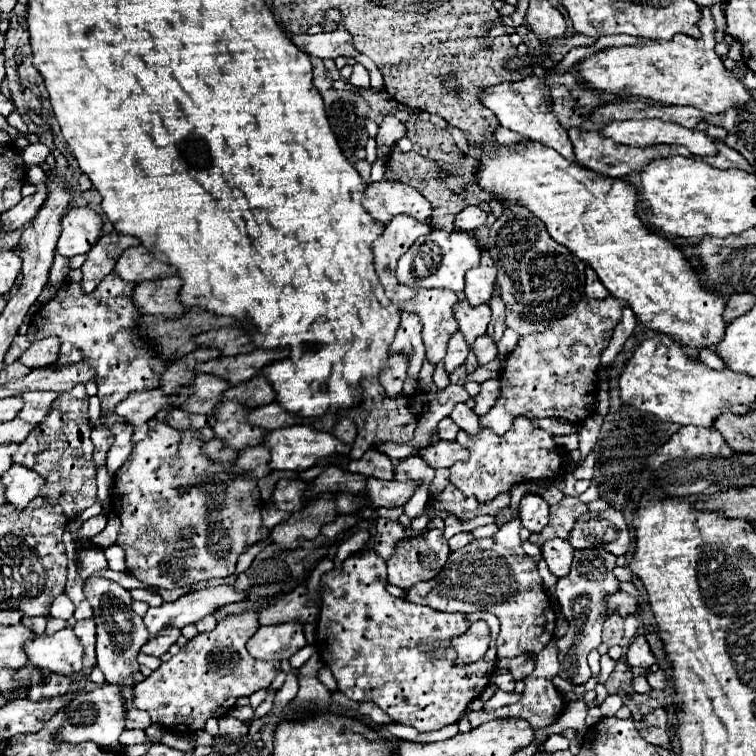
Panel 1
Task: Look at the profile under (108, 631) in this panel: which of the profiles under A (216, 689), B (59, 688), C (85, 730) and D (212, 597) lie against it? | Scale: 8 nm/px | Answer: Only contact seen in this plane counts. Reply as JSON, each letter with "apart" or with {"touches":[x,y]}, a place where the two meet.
{"A":{"touches":[136,706]},"B":"apart","C":{"touches":[122,697]},"D":{"touches":[145,628]}}

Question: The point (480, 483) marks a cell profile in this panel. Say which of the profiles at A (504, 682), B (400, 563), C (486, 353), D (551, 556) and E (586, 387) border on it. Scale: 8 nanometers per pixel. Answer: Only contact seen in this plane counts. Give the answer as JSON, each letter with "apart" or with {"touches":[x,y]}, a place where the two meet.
{"A":"apart","B":"apart","C":"apart","D":"apart","E":{"touches":[507,429]}}

